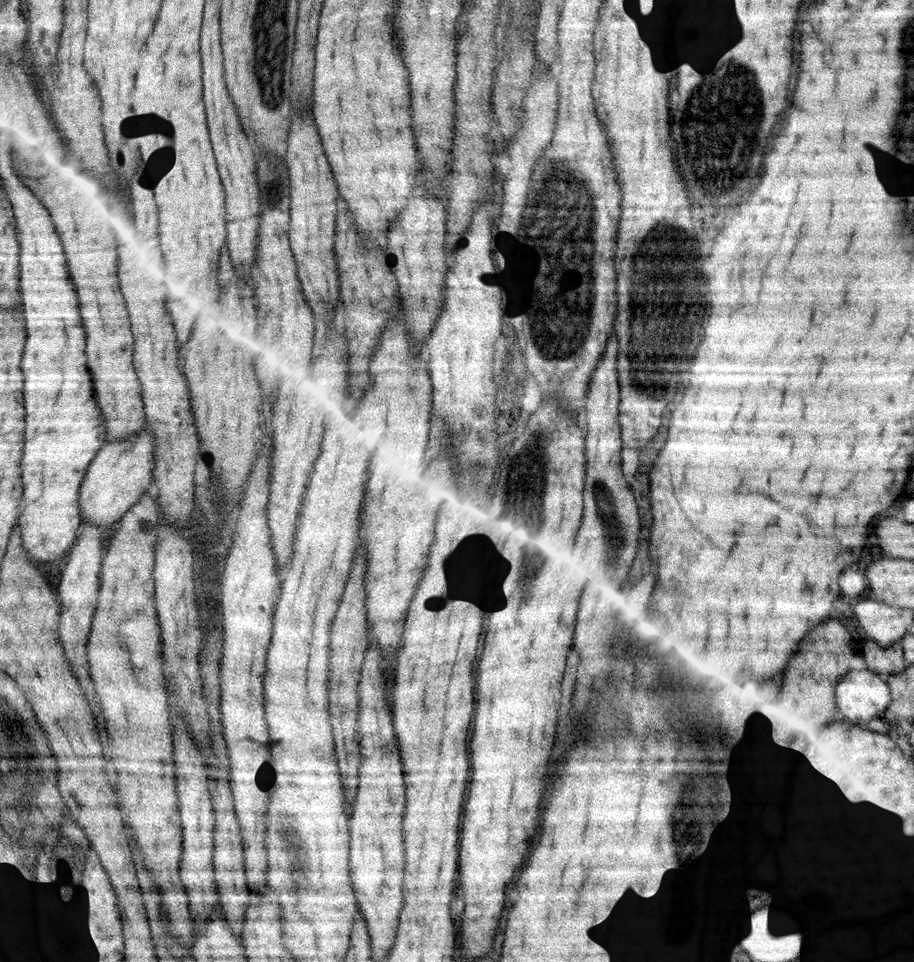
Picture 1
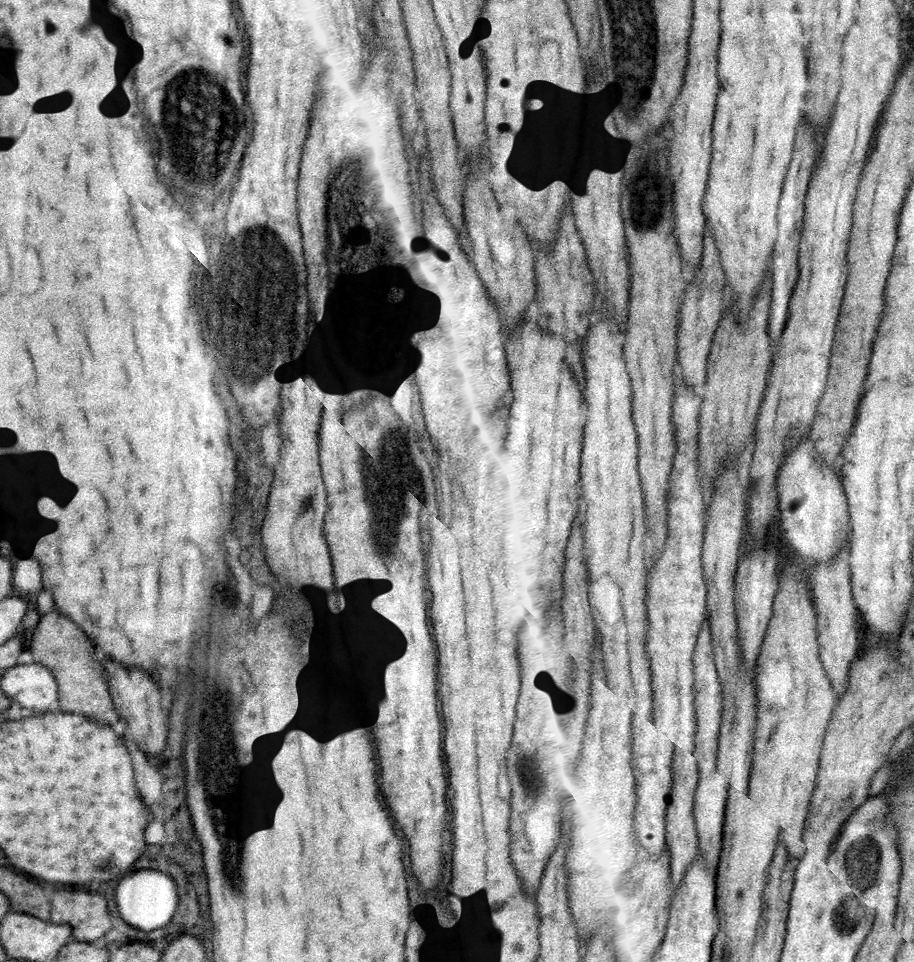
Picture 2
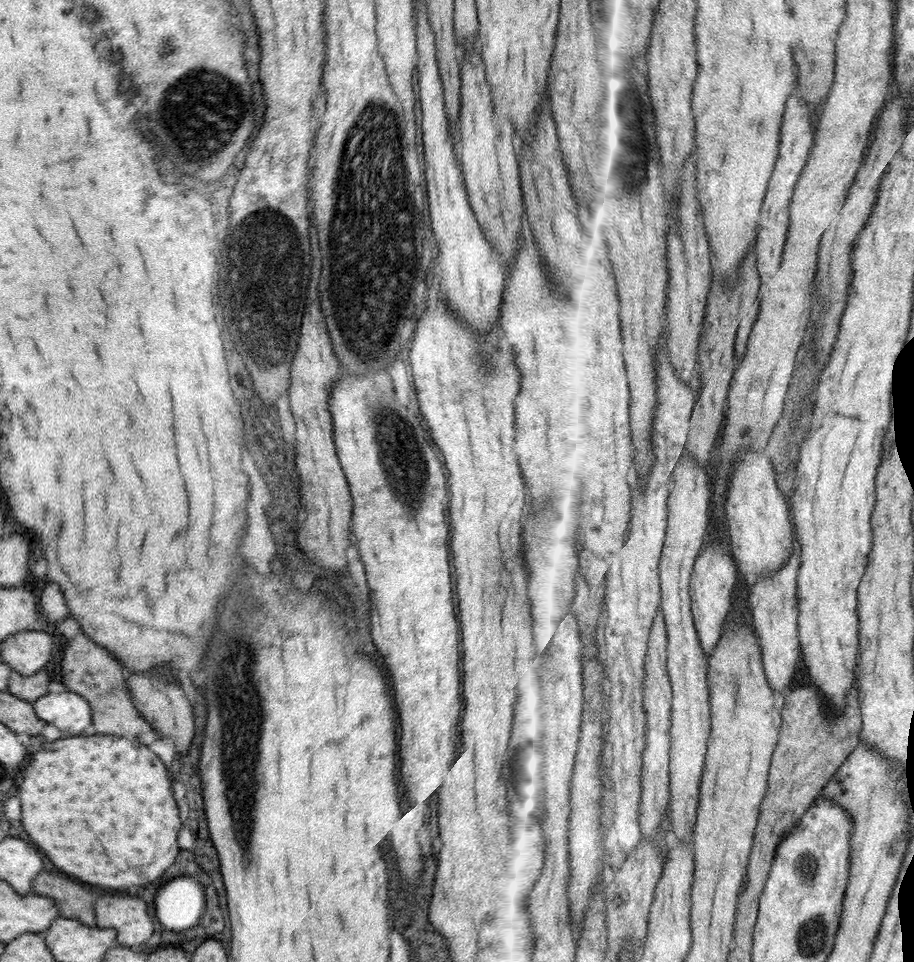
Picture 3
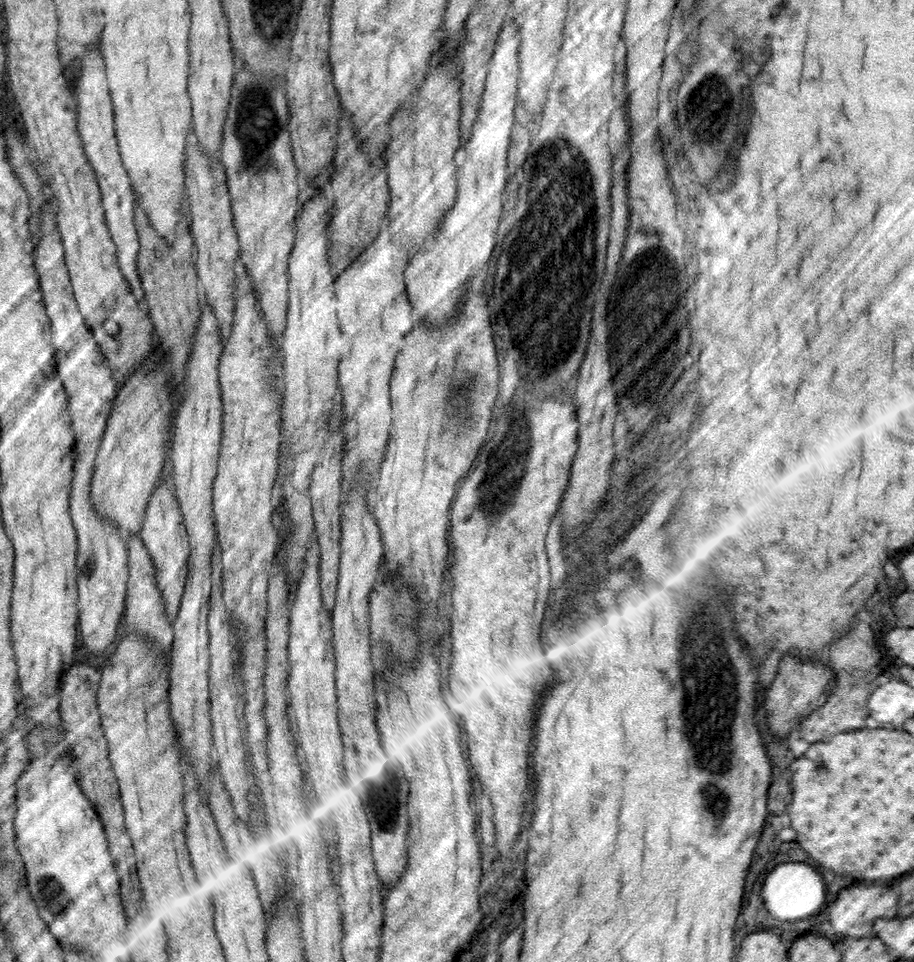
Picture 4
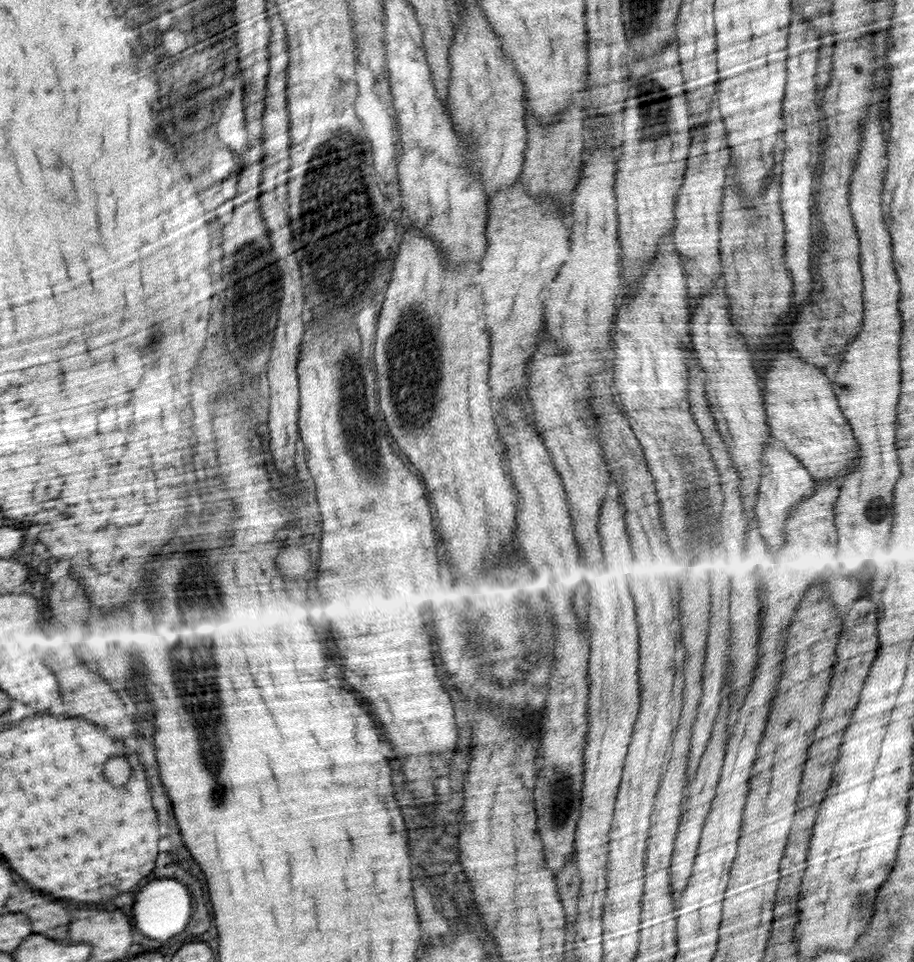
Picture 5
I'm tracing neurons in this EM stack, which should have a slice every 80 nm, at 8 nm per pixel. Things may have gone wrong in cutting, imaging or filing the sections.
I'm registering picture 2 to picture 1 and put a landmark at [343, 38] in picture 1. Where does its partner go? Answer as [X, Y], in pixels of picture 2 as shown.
[551, 73]

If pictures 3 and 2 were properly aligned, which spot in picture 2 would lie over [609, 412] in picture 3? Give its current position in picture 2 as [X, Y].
[611, 408]

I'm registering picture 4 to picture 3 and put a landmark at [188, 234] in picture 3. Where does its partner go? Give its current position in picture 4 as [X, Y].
[722, 269]

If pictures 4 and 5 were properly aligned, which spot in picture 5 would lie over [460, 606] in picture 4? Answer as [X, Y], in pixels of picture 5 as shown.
[418, 619]

